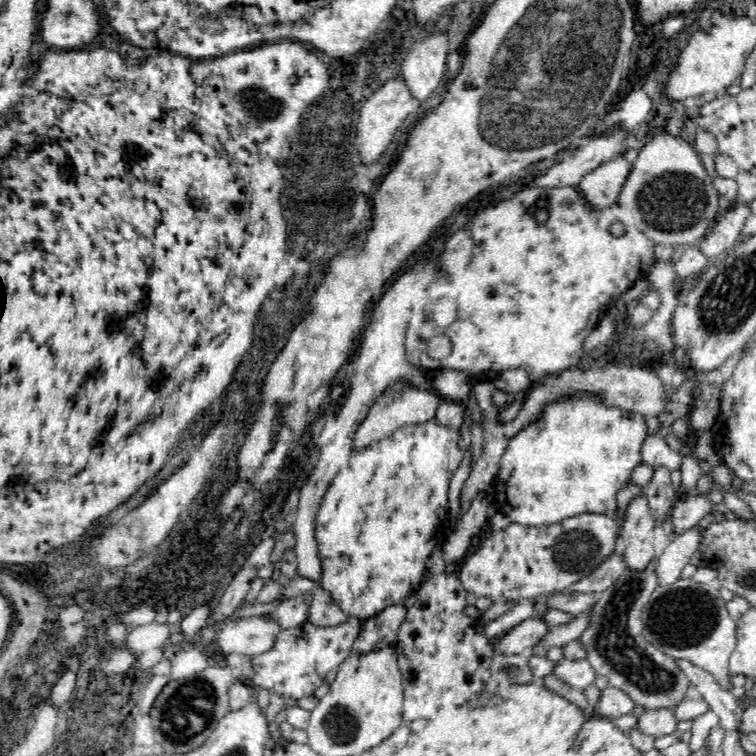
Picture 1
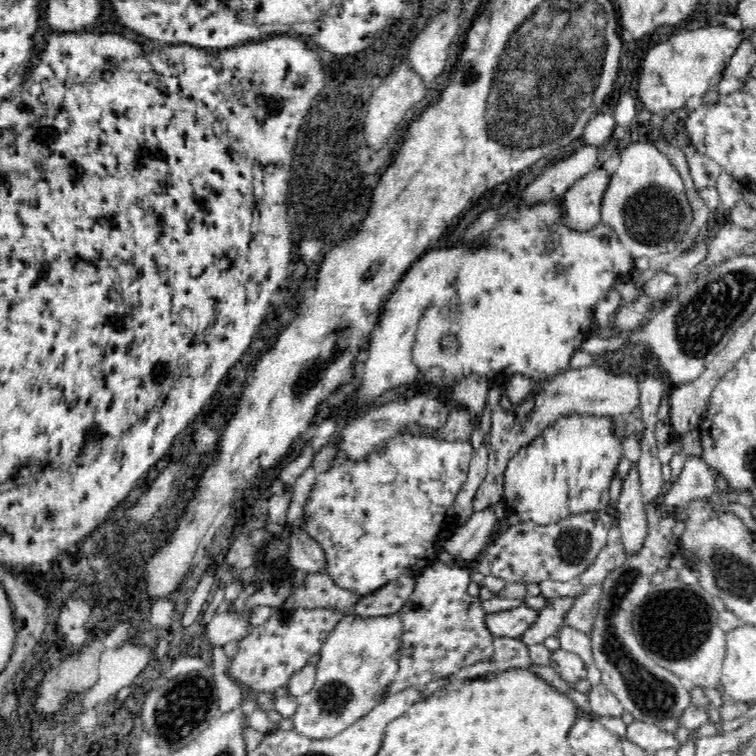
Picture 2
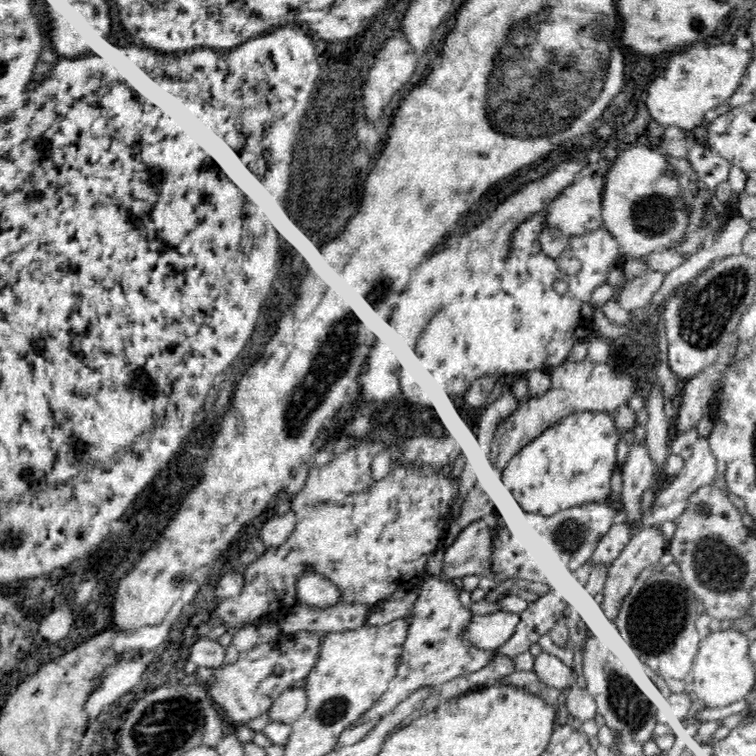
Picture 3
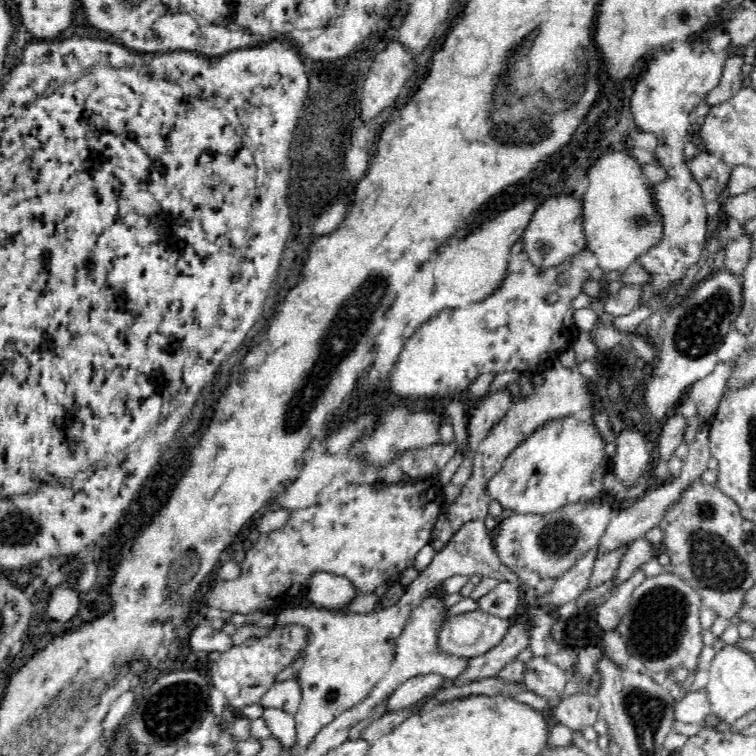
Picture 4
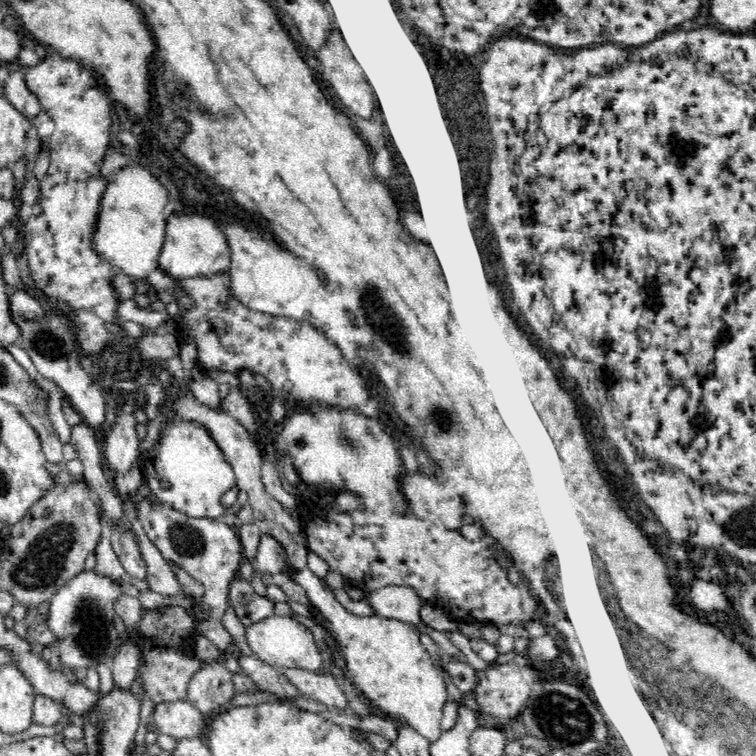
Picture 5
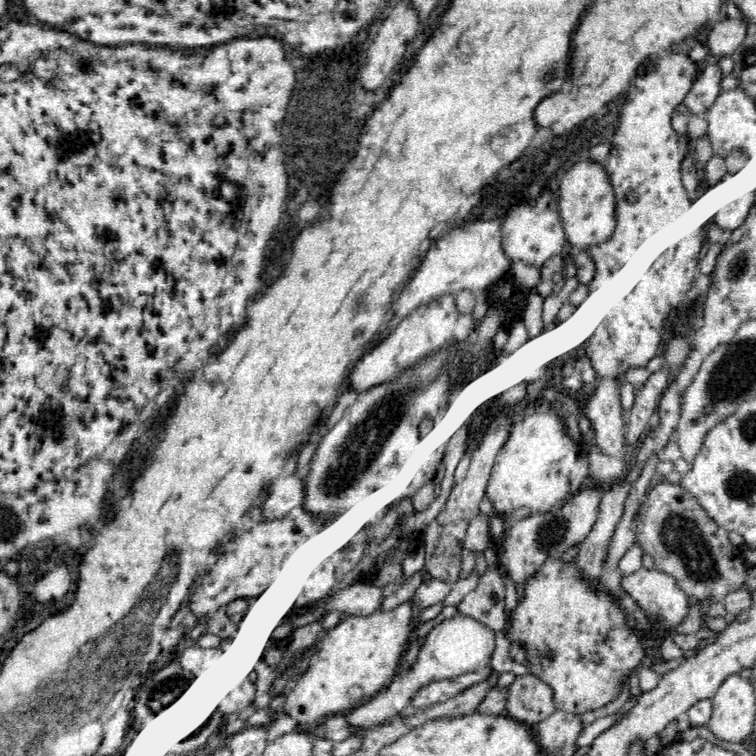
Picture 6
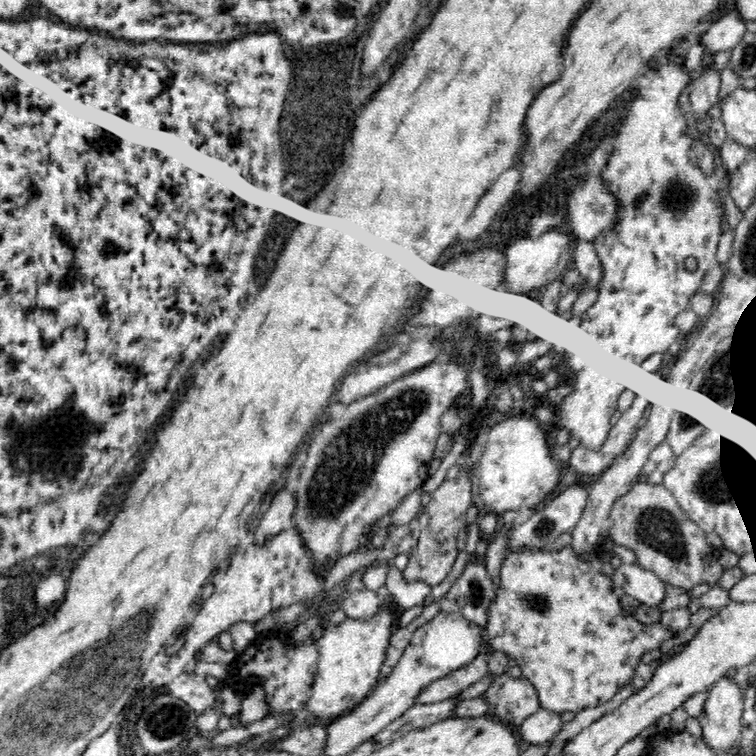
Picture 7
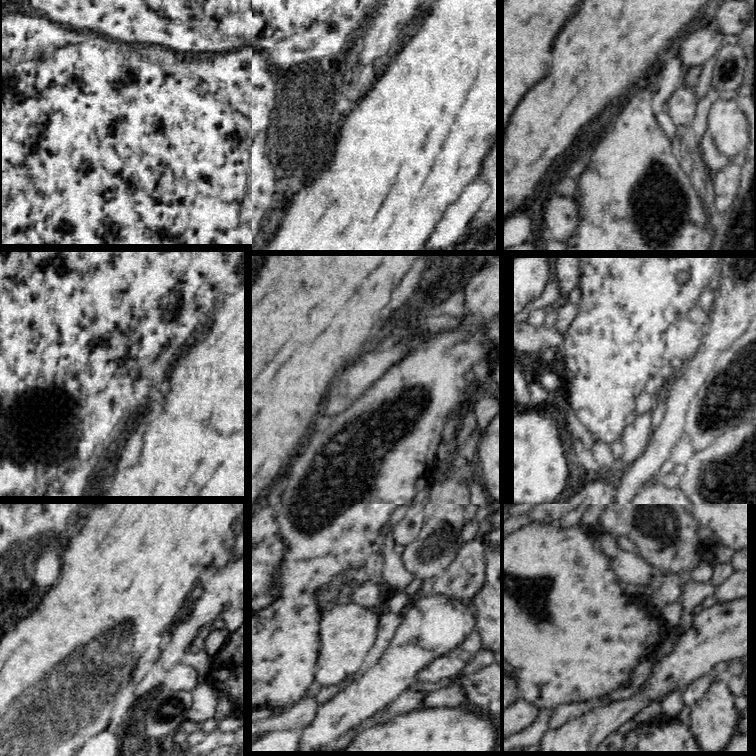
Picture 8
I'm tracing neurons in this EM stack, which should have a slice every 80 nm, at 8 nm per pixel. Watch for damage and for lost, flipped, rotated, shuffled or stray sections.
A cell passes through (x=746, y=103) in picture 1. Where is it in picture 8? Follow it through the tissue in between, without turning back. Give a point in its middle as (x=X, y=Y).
(x=727, y=124)

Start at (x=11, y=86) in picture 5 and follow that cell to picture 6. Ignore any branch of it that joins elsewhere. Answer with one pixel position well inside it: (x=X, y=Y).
(x=705, y=91)

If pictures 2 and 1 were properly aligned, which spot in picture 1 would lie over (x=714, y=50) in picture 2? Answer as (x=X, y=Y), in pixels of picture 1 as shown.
(x=724, y=48)

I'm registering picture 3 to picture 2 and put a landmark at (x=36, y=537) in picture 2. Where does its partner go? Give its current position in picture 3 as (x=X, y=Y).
(x=29, y=551)

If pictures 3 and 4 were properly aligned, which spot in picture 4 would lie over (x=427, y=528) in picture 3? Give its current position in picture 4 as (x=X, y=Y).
(x=426, y=521)

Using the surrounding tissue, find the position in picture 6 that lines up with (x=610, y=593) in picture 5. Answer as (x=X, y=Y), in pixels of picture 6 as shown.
(x=154, y=587)

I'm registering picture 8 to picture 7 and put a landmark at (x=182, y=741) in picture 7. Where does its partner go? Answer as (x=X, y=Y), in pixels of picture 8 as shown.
(x=182, y=728)

